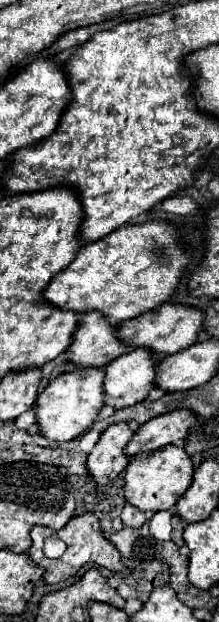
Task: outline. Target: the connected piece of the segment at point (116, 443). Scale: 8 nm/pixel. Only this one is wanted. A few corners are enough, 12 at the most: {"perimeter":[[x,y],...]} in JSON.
{"perimeter":[[126,422],[102,432],[86,468],[96,484],[112,482],[130,462]]}

